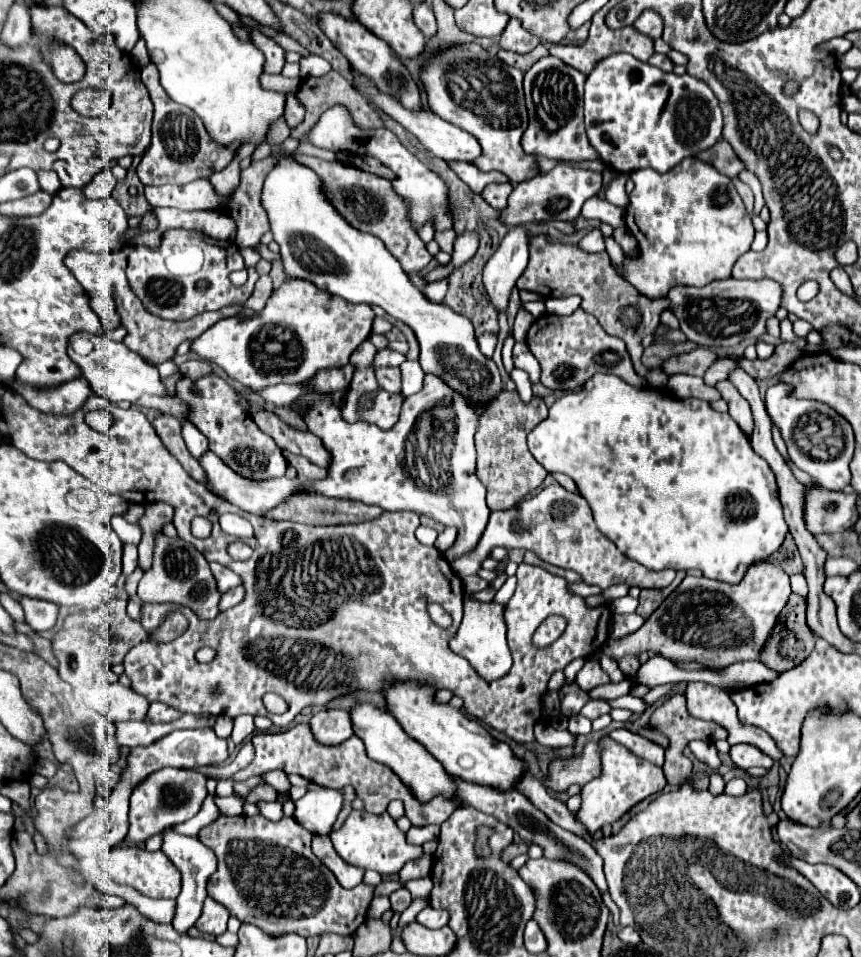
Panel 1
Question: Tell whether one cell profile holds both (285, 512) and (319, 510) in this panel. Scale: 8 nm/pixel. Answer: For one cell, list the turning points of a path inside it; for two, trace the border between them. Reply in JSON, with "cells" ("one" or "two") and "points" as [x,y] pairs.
{"cells":"one","points":[[300,505]]}

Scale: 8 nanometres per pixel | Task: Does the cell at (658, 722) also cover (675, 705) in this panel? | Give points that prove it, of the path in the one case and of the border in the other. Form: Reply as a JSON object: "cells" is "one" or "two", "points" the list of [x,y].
{"cells":"one","points":[[669,716]]}

